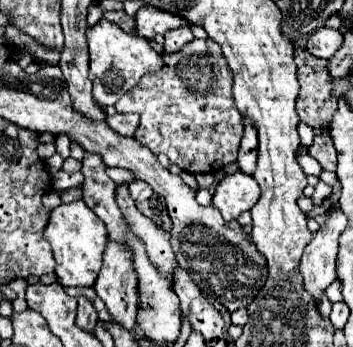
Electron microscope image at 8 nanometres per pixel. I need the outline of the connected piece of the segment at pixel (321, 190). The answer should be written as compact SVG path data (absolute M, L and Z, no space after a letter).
M318 181L316 191L314 191L314 195L312 195L314 203L316 203L316 205L322 205L326 199L330 199L330 195L332 195L332 187L326 185L324 181Z

